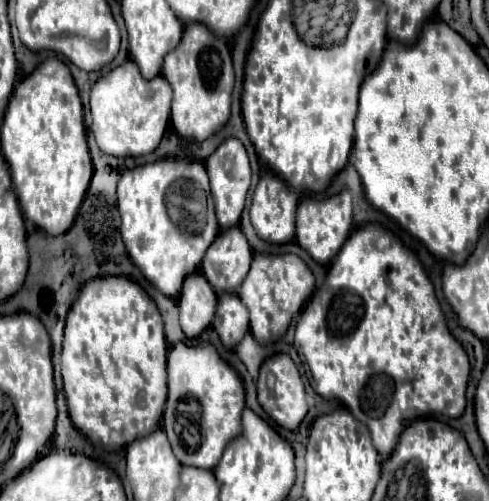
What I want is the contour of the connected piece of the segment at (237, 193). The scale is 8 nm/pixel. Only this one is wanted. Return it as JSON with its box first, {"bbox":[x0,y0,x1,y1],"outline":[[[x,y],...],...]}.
{"bbox":[204,138,250,230],"outline":[[[226,138],[206,160],[204,166],[210,176],[210,188],[216,204],[216,216],[220,222],[220,228],[226,230],[230,226],[236,226],[240,220],[240,214],[244,210],[244,200],[250,188],[250,162],[246,148],[238,138]]]}

